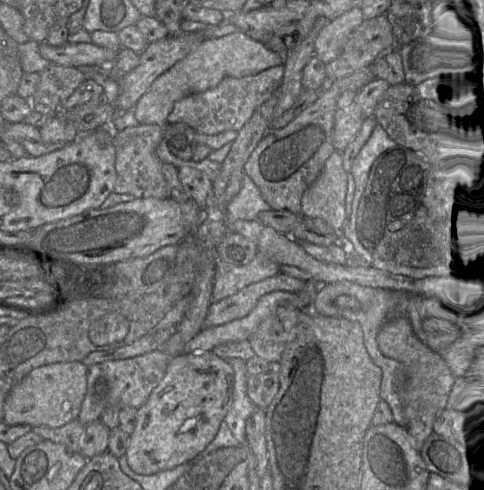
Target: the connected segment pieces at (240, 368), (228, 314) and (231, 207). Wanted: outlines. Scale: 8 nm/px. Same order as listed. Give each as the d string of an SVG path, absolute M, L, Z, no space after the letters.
M229 358L227 361L234 370L234 399L225 422L241 445L247 444L246 421L258 408L248 396L247 361L240 358Z
M279 273L263 281L251 284L231 296L212 303L209 306L203 327L219 326L246 316L265 294L273 291L299 293L307 285L307 281L284 273Z
M244 174L241 190L226 206L226 220L227 223L237 220L256 220L261 211L271 209L255 182Z

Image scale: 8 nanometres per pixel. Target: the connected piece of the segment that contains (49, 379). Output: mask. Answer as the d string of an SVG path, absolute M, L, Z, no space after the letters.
M81 361L52 363L35 368L10 390L4 402L3 421L9 425L59 428L77 419L86 386L87 366Z

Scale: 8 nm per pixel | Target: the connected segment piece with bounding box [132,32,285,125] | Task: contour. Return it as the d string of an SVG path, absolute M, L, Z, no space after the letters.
M244 32L205 39L194 51L158 76L138 100L132 113L140 124L166 125L174 104L187 95L201 93L217 86L227 76L244 77L284 65L285 59Z

